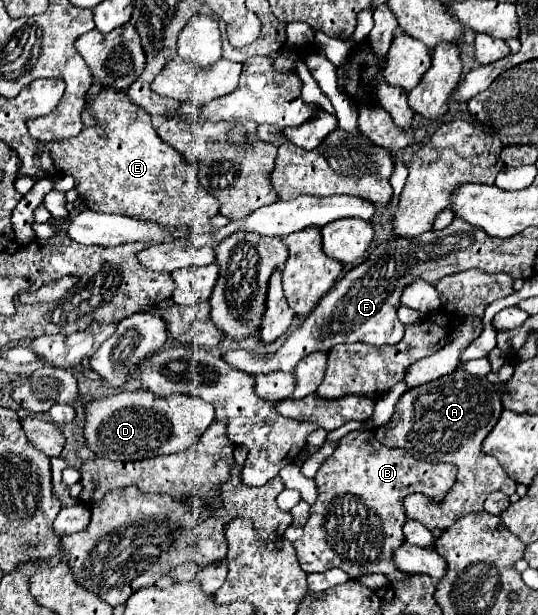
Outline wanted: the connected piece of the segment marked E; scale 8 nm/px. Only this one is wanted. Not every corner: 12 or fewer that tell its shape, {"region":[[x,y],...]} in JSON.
{"region":[[98,83],[44,143],[96,213],[214,231],[218,201],[150,115]]}

